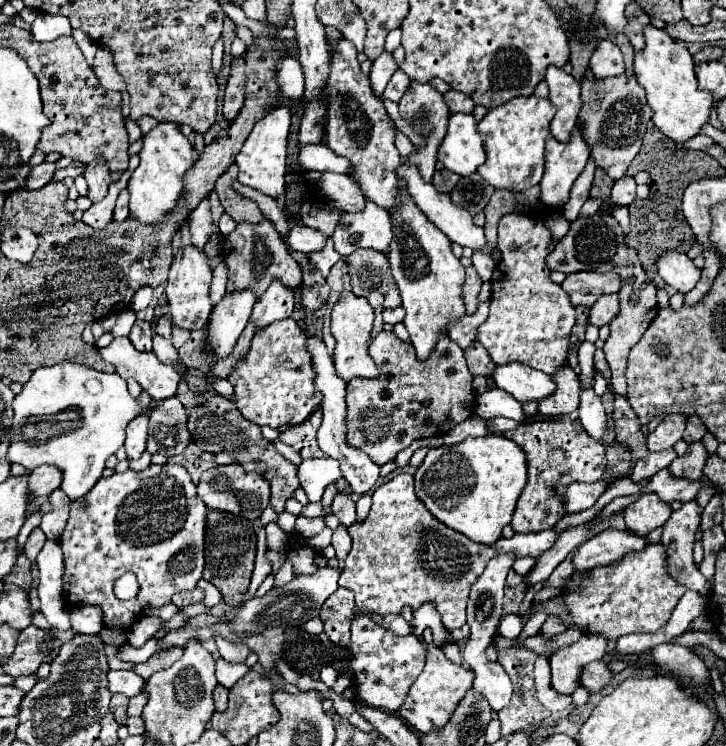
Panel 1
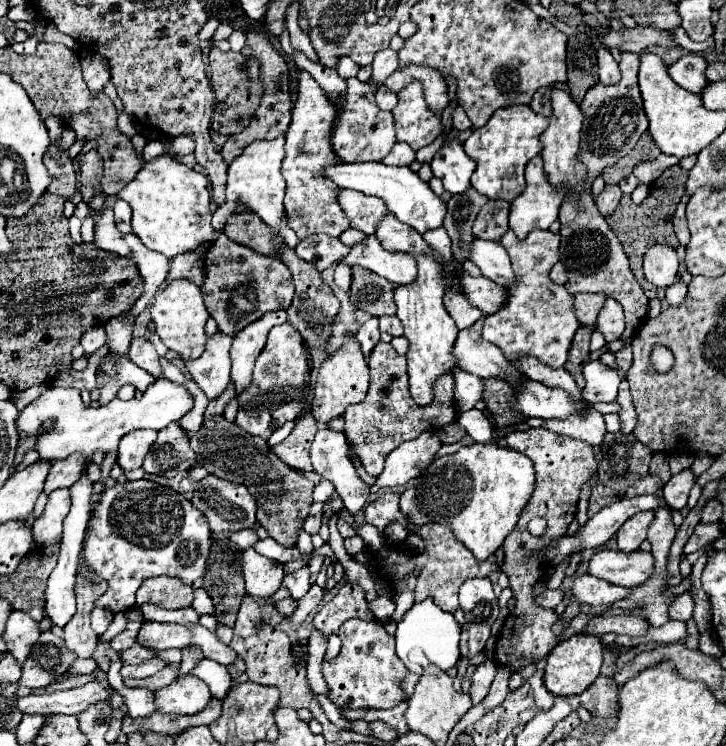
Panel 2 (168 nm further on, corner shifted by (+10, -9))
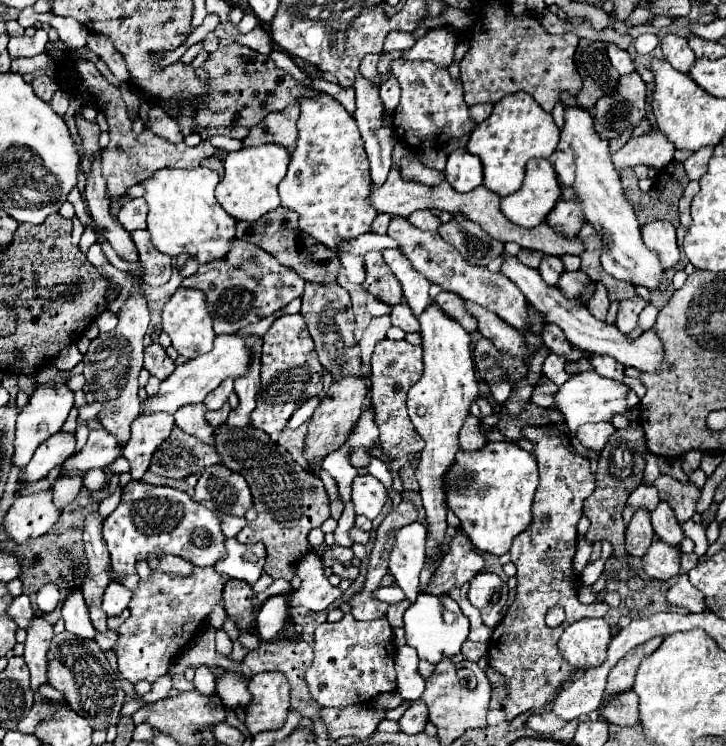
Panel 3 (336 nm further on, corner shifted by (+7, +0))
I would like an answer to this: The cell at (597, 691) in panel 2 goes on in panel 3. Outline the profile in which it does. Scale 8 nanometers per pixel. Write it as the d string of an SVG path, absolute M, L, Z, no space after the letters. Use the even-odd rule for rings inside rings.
M621 691L617 695L611 695L605 703L599 707L599 715L615 725L635 725L639 721L639 711L637 711L637 695L629 691Z

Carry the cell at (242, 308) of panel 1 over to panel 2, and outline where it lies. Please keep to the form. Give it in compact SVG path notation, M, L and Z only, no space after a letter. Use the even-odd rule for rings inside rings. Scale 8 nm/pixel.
M218 332L208 338L206 350L198 360L186 362L192 380L200 386L208 400L218 398L230 384L230 350L232 338Z

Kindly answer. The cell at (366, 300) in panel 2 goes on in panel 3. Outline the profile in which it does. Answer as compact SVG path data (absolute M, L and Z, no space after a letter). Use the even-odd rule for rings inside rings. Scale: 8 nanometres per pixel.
M379 251L365 255L365 271L367 271L367 277L365 277L363 287L373 297L377 297L379 301L387 305L397 305L403 301L399 281L391 275L389 267L383 263L383 257Z

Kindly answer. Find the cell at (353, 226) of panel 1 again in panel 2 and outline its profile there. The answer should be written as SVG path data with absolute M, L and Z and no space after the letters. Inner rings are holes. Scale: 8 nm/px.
M368 236L364 242L352 246L350 254L342 262L350 266L358 264L362 268L368 268L378 276L390 280L394 286L412 284L418 274L416 260L412 256L408 254L402 256L402 254L384 250L376 236Z

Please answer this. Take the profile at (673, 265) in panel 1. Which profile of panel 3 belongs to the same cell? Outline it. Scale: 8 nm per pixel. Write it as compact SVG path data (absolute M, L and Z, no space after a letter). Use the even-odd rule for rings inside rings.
M651 221L643 229L643 243L657 253L661 267L667 271L679 261L679 247L675 239L675 227L667 221Z

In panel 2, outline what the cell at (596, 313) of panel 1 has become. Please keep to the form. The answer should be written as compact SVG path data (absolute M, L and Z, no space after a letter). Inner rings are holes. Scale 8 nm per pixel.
M612 298L606 300L604 308L600 310L598 322L596 322L596 330L600 330L606 338L606 342L618 340L624 332L624 312L620 308L620 304Z

